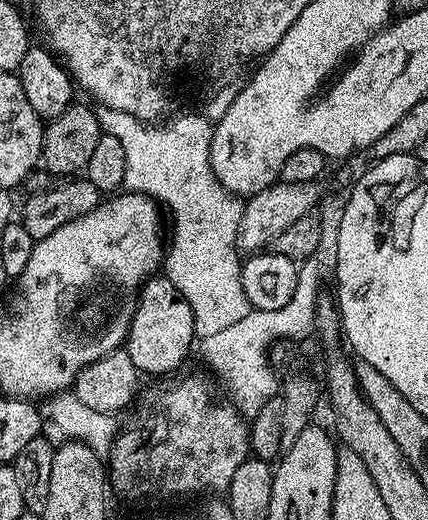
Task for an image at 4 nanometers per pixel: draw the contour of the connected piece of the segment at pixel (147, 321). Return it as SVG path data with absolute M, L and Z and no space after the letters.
M165 276L148 278L139 292L125 343L127 355L133 360L140 375L171 373L174 375L176 373L174 370L186 360L187 353L193 350L196 342L193 308L189 308L187 301Z

